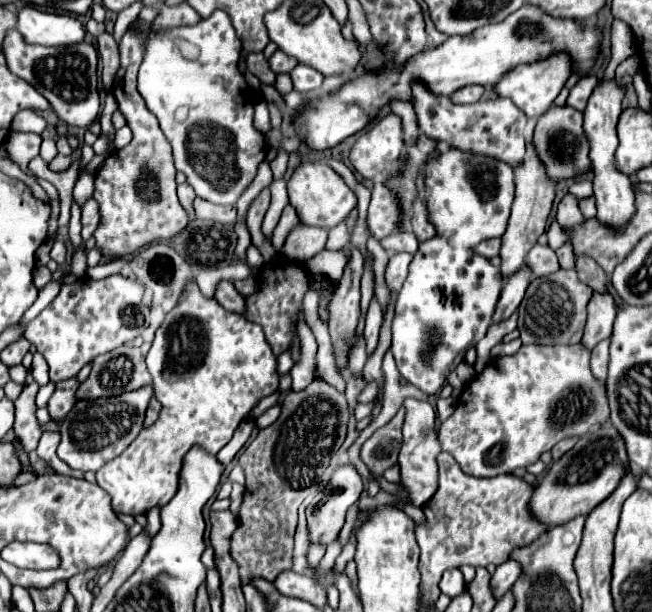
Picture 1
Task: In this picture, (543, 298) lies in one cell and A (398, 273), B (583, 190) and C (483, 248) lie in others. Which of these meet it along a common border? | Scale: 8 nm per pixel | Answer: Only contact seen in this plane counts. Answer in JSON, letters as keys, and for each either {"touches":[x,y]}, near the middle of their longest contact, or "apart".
{"A":"apart","B":"apart","C":"apart"}

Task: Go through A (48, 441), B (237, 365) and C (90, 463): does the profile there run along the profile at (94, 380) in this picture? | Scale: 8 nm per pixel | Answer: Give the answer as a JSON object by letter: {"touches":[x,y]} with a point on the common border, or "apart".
{"A":"apart","B":{"touches":[146,365]},"C":{"touches":[115,396]}}

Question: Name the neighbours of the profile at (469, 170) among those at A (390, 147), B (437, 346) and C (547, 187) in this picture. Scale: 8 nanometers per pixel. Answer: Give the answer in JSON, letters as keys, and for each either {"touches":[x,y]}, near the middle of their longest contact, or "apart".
{"A":"apart","B":{"touches":[451,244]},"C":{"touches":[511,204]}}

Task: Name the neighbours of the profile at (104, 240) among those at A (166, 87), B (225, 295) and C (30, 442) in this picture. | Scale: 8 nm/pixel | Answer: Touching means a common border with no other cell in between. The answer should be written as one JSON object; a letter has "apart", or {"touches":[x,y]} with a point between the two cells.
{"A":{"touches":[148,108]},"B":"apart","C":"apart"}

